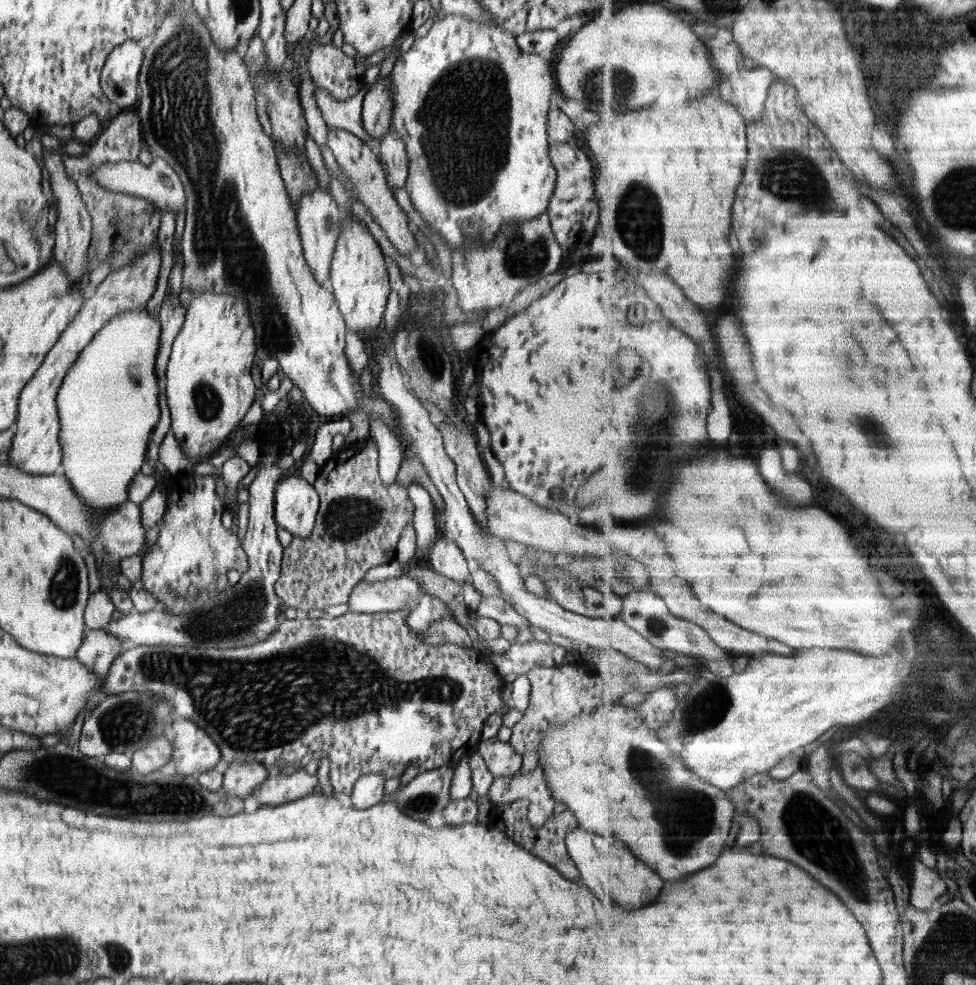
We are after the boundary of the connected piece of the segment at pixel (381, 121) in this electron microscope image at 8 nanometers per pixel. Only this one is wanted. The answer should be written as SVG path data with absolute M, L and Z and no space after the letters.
M384 79L369 86L363 98L362 122L373 140L380 142L391 130L393 117L392 81Z

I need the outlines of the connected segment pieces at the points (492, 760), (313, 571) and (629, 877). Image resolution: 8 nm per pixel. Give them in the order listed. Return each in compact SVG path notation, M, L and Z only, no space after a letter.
M481 741L477 748L493 777L512 777L522 766L522 755L506 741Z
M372 440L370 446L366 446L366 442L362 446L347 446L345 450L332 454L320 467L313 486L320 499L314 530L308 538L293 536L292 543L283 548L281 575L274 583L275 593L283 608L295 608L300 616L307 617L310 610L344 604L349 600L351 590L371 568L396 559L396 544L404 526L413 524L415 506L408 497L406 486L396 480L390 484L382 482L378 457L376 442Z
M586 830L570 831L565 838L570 858L576 862L586 886L596 892L596 898L600 898L600 892L606 892L606 898L614 898L630 908L644 908L650 906L668 886L662 874L658 874L652 866L648 866L644 860L640 860L638 855L630 848L629 842L618 835L598 836Z

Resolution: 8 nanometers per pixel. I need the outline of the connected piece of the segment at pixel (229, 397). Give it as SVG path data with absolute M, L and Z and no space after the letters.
M196 294L187 306L185 319L173 340L165 372L167 402L171 412L172 434L188 458L199 460L206 453L220 448L224 442L238 433L241 419L248 414L257 396L256 384L250 368L256 358L256 331L249 315L248 302L232 294Z

